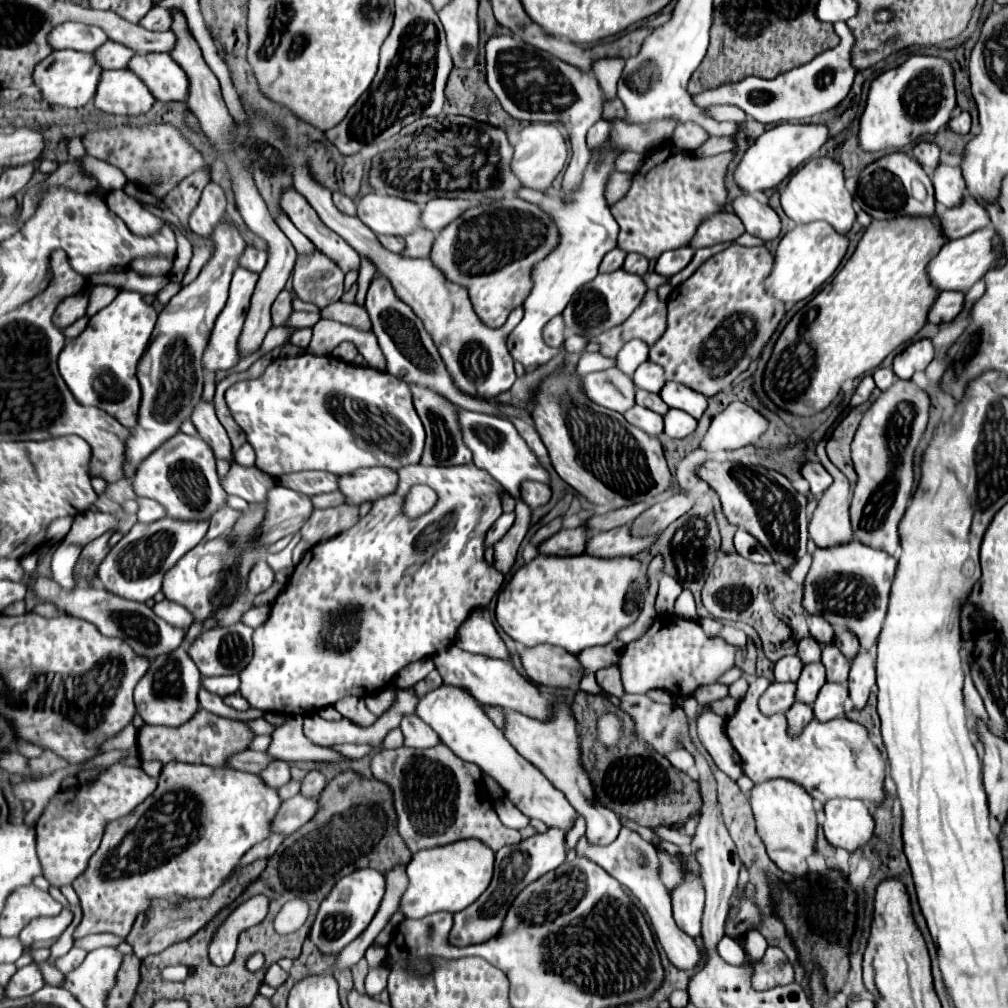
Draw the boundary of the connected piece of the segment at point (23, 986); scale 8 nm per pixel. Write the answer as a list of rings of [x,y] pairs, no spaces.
[[[32,962],[24,968],[20,968],[8,982],[8,986],[4,988],[4,998],[22,998],[22,996],[30,996],[36,990],[40,990],[44,986],[44,978],[38,970],[38,966]]]

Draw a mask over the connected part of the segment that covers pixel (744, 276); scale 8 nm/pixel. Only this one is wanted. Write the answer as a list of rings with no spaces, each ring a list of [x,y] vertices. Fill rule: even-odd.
[[[734,242],[724,252],[708,258],[686,282],[672,290],[668,296],[668,328],[650,348],[650,360],[664,368],[666,380],[676,380],[704,396],[714,396],[726,390],[750,366],[750,362],[760,356],[764,344],[786,314],[784,302],[772,298],[766,290],[766,278],[772,272],[772,262],[774,258],[764,246],[746,248]]]

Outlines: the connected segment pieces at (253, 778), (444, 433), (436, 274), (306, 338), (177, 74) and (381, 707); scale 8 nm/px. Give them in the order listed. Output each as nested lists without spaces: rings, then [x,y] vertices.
[[[168,762],[162,768],[162,774],[158,778],[158,788],[140,804],[136,806],[136,810],[132,810],[132,814],[126,814],[124,818],[118,818],[116,822],[110,822],[106,826],[104,838],[100,848],[96,850],[96,854],[90,858],[88,862],[88,870],[84,870],[84,874],[80,874],[80,878],[76,878],[76,882],[72,882],[80,904],[82,904],[82,922],[78,924],[78,928],[74,930],[74,938],[82,938],[88,934],[98,934],[98,932],[110,932],[120,936],[122,940],[128,936],[130,926],[134,924],[136,916],[140,912],[144,912],[150,904],[152,898],[166,898],[170,902],[176,902],[178,898],[208,898],[222,882],[224,878],[232,872],[232,866],[238,866],[240,858],[258,842],[262,842],[264,838],[270,836],[270,822],[274,820],[278,808],[280,808],[280,798],[278,792],[270,786],[266,786],[260,776],[256,774],[248,774],[248,772],[240,772],[234,768],[212,768],[212,766],[200,766],[200,764],[186,764],[186,762]]]
[[[410,386],[414,396],[414,408],[426,428],[426,448],[422,454],[422,464],[466,464],[472,462],[472,452],[468,446],[464,446],[464,440],[460,438],[460,422],[456,422],[456,406],[448,402],[442,394],[436,394],[434,390],[428,390],[426,386]]]
[[[294,152],[292,158],[296,162],[296,174],[294,174],[296,190],[314,206],[320,220],[330,230],[342,236],[360,256],[368,258],[376,266],[376,270],[390,280],[396,296],[414,310],[414,314],[424,322],[428,334],[432,334],[432,340],[436,342],[436,348],[440,350],[440,356],[444,358],[444,364],[452,374],[452,382],[456,382],[456,386],[460,386],[460,390],[464,390],[466,394],[476,394],[476,398],[496,398],[500,392],[510,390],[510,386],[516,380],[516,374],[514,374],[512,356],[506,348],[506,338],[514,330],[514,326],[522,320],[524,310],[522,308],[512,310],[506,324],[500,326],[498,330],[488,328],[476,316],[464,286],[448,282],[444,274],[438,268],[434,268],[428,258],[412,260],[402,254],[386,252],[378,236],[372,230],[368,230],[368,226],[364,226],[360,218],[338,212],[338,208],[332,204],[332,194],[310,176],[306,168],[306,156]]]
[[[302,328],[302,330],[296,330],[296,332],[292,334],[290,342],[292,342],[294,346],[306,348],[306,346],[308,346],[308,342],[310,342],[310,338],[312,338],[312,330],[310,330],[310,328]]]
[[[134,54],[128,70],[148,86],[156,100],[180,102],[188,98],[188,78],[170,54]]]
[[[386,686],[384,690],[378,690],[376,694],[366,696],[366,706],[376,716],[384,714],[384,710],[388,710],[392,702],[394,702],[394,688],[392,686]]]

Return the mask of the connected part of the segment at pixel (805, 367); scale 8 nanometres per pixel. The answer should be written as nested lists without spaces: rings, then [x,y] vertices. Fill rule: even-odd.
[[[896,218],[892,222],[872,220],[852,258],[828,286],[794,314],[778,338],[764,372],[764,390],[774,404],[800,416],[822,412],[838,396],[844,380],[874,370],[892,350],[916,336],[928,322],[928,310],[938,296],[938,290],[928,282],[926,266],[944,244],[946,238],[940,238],[940,230],[932,226],[932,218]]]

